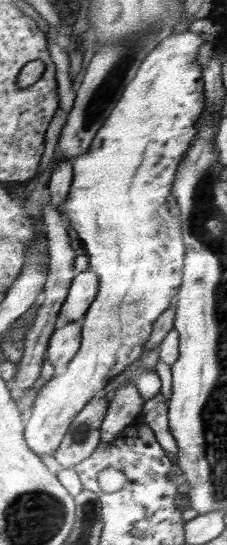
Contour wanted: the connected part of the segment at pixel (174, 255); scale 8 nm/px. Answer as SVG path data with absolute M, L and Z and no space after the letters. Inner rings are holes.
M190 30L178 34L164 33L96 132L88 152L73 159L71 188L59 209L68 227L78 233L88 256L89 269L98 275L99 289L82 318L78 353L70 360L65 372L53 375L38 391L30 419L25 421L26 443L40 457L42 454L54 455L78 412L114 377L137 361L152 333L153 324L179 293L187 250L182 239L180 213L172 214L170 211L171 189L178 166L198 133L197 124L205 107L202 66L196 62L203 43L202 35Z

